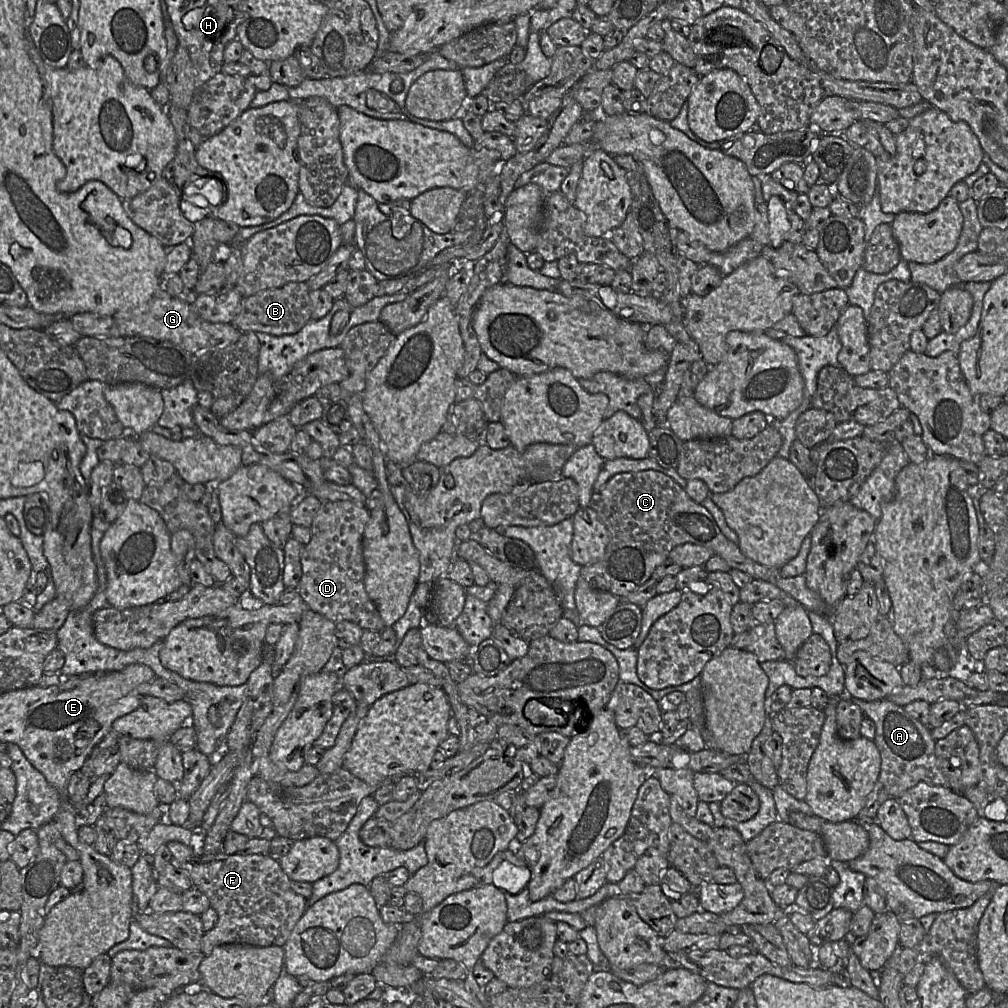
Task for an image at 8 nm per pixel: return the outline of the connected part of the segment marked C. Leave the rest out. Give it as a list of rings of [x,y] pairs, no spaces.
[[[644,470],[617,474],[610,478],[598,492],[593,492],[589,507],[597,512],[609,534],[609,543],[603,558],[592,565],[583,566],[580,572],[580,577],[597,590],[609,592],[617,597],[626,596],[651,578],[656,567],[668,558],[668,554],[674,547],[684,543],[692,543],[712,550],[715,555],[724,559],[731,569],[741,570],[753,579],[776,585],[776,581],[783,578],[780,575],[780,568],[767,567],[746,557],[737,543],[723,535],[710,512],[692,500],[671,477],[661,472]]]

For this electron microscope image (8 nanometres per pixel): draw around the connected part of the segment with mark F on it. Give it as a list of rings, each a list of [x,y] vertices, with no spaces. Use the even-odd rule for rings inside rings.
[[[223,850],[215,854],[194,855],[181,862],[192,880],[193,886],[204,893],[210,906],[217,912],[218,920],[215,926],[204,933],[202,937],[202,952],[208,956],[214,947],[223,944],[248,944],[253,946],[283,946],[287,941],[297,921],[306,911],[307,899],[292,890],[291,880],[283,872],[279,860],[265,854],[226,854]]]

